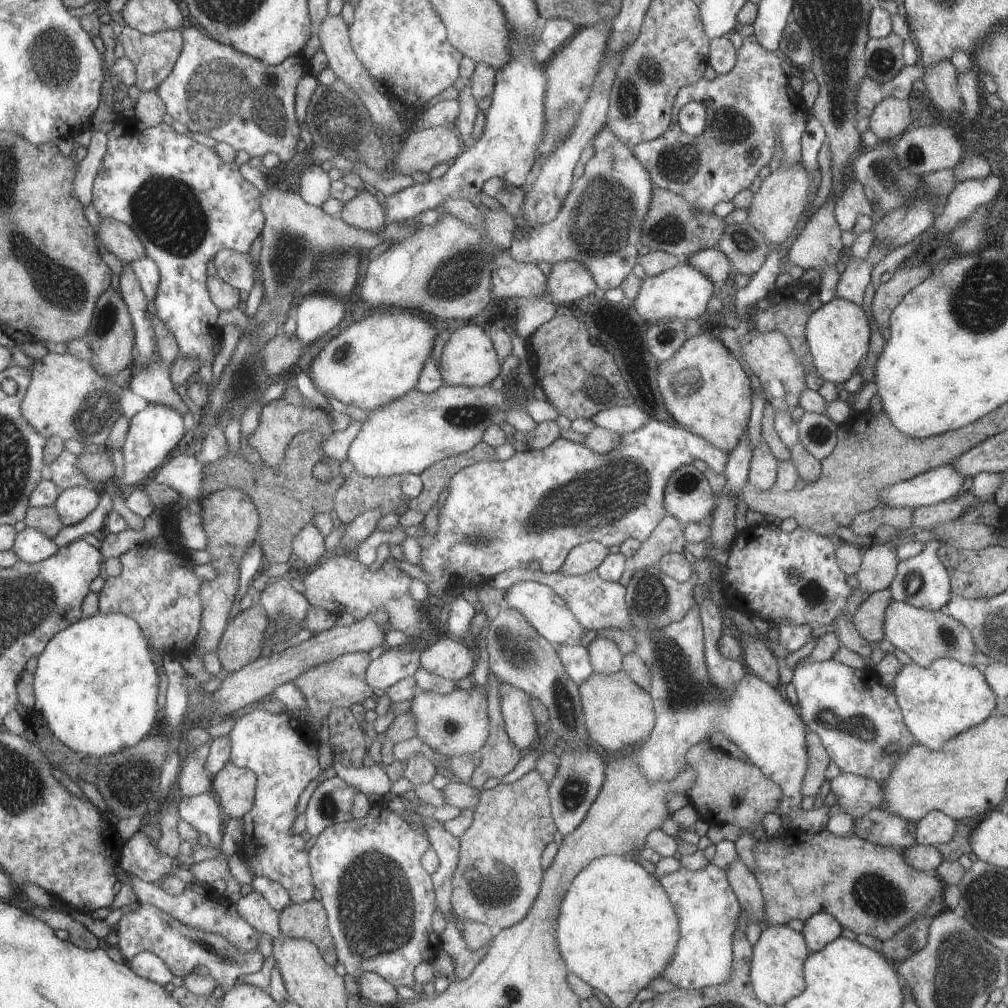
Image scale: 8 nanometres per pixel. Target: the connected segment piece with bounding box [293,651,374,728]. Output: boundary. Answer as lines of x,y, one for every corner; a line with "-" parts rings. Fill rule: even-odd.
348,652
348,654
342,654
331,660
328,664
309,668
308,671
293,680
308,701
306,713
310,728
312,728
312,717
319,720
322,727
323,720
334,708
350,707
356,703
362,704
366,698
373,695
374,689
367,680
368,668
372,662
369,652

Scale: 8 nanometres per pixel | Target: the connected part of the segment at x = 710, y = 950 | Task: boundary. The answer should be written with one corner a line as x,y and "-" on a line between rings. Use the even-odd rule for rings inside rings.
709,862
704,868
697,871
689,871
681,867
676,872
659,876
659,880
665,891
669,893
678,912
680,936
677,952
661,976
680,989
688,990
700,990
704,987
725,983
729,979
730,971
732,971
733,940
738,931
738,918
743,910
733,891
732,884
730,884
727,872

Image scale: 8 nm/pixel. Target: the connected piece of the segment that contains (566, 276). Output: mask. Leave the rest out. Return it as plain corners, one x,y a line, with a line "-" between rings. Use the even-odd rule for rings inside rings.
579,260
554,263
546,275
549,296
542,298
558,305
574,306
576,300
589,296
597,288
597,282

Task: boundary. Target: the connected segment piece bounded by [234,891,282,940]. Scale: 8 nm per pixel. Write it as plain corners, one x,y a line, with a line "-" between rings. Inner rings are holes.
252,891
244,897
240,896
234,905
237,913
262,935
267,935
273,940
282,934
279,912
276,912
258,892

